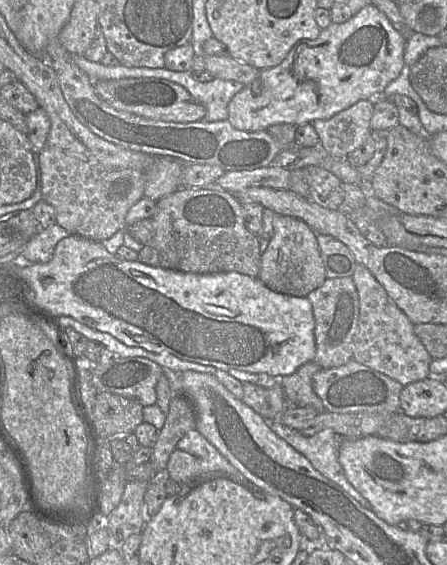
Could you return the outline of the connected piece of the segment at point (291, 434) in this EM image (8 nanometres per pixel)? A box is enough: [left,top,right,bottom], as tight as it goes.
[268,420,371,510]

